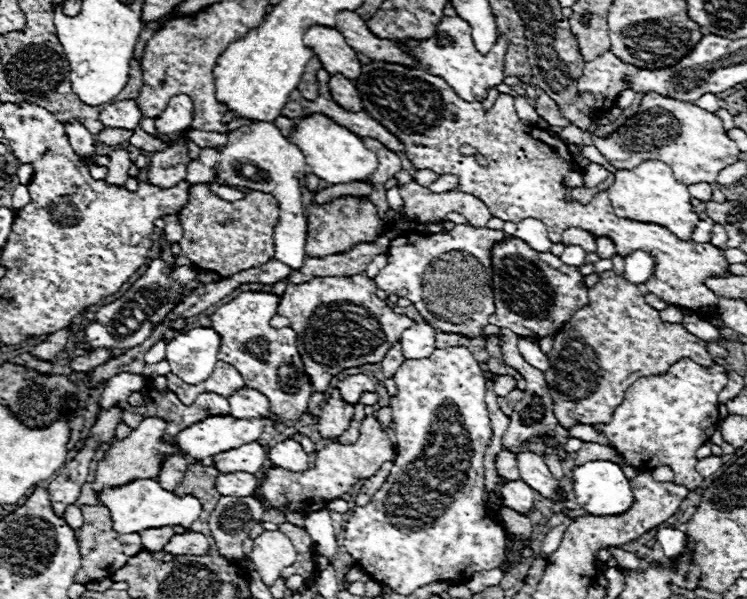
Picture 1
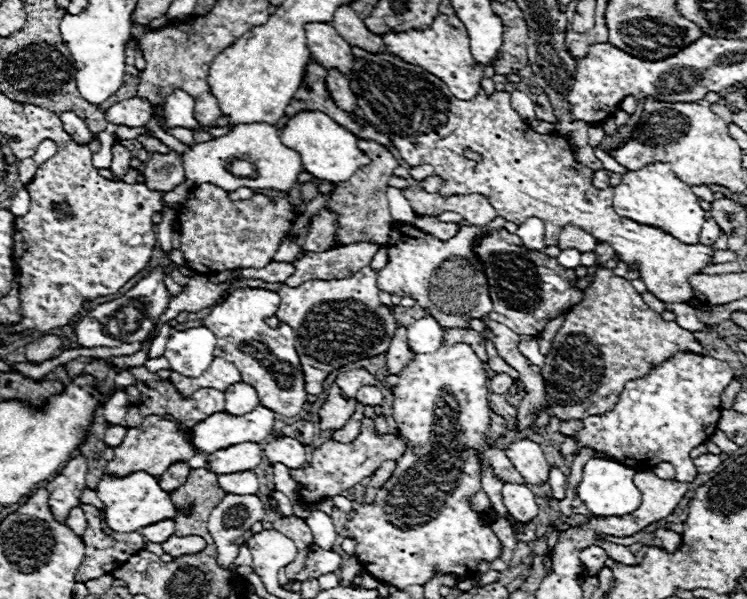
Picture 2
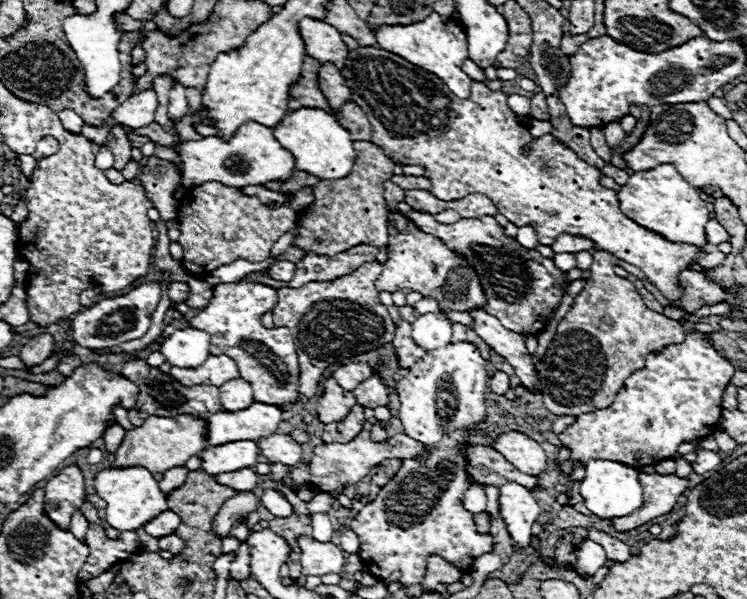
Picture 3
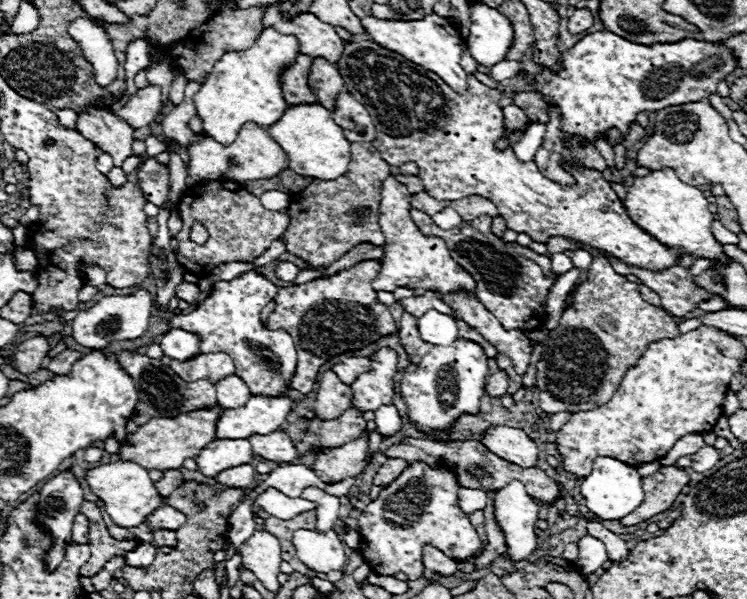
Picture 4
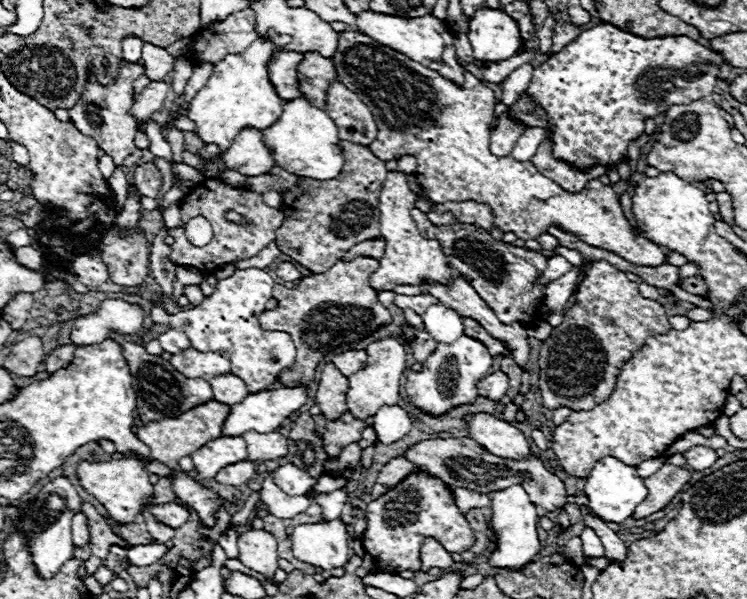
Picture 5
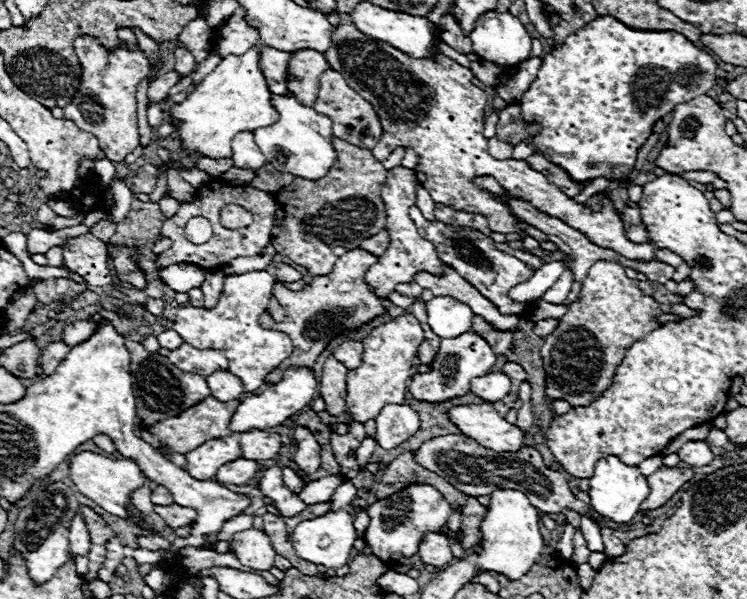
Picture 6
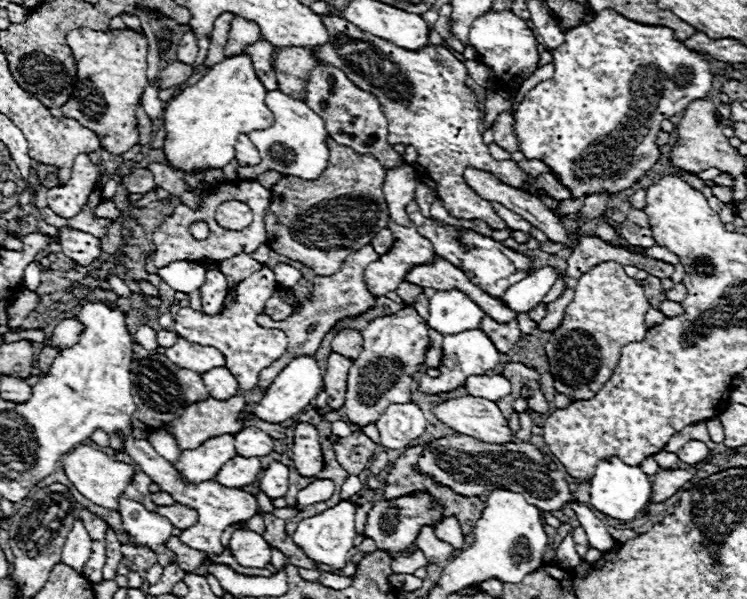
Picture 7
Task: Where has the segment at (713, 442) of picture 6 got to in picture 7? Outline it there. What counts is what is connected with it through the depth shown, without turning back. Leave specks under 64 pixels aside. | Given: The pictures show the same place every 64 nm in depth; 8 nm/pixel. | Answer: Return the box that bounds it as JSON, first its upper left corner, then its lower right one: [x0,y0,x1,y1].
[706,418,724,442]

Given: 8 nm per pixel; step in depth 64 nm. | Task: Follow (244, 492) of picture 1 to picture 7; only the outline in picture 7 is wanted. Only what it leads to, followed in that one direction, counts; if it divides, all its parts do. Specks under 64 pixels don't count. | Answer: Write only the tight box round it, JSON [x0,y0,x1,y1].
[214,456,262,488]

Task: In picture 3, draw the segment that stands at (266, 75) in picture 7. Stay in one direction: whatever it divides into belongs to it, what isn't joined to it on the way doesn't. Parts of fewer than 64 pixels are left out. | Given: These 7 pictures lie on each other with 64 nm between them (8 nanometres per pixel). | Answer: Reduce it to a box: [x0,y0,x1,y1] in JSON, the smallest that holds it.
[290,56,336,114]

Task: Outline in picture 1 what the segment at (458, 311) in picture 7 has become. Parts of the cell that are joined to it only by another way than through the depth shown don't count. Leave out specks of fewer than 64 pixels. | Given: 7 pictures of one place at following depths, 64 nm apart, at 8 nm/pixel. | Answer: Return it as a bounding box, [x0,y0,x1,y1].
[402,322,436,360]

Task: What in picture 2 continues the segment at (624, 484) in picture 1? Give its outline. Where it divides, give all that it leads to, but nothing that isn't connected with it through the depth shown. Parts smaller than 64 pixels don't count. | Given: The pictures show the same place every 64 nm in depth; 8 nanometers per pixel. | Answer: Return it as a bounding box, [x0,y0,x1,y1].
[576,458,642,518]

